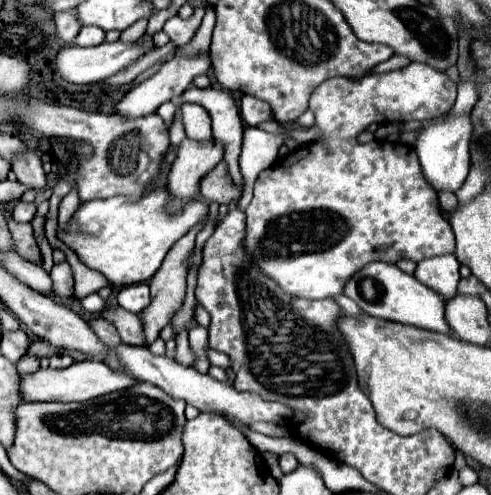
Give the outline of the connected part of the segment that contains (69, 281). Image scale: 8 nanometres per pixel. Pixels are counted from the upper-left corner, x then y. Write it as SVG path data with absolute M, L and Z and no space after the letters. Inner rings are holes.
M67 260L53 266L50 272L53 281L53 294L61 298L70 298L73 295L74 279L71 267Z

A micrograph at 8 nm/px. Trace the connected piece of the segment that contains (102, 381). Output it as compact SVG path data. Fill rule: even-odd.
M83 360L63 370L41 368L31 376L23 376L21 394L25 402L87 402L87 400L93 400L93 398L99 398L111 392L119 392L123 388L131 388L135 384L137 380L129 376L127 372L113 370L105 362L99 362L99 360Z

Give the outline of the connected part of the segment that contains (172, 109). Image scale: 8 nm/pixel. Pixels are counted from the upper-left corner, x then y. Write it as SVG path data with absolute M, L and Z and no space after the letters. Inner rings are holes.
M165 102L165 104L161 104L159 106L159 110L157 110L157 114L165 120L165 124L169 126L171 124L171 120L175 118L175 112L177 112L177 106L173 104L173 102Z

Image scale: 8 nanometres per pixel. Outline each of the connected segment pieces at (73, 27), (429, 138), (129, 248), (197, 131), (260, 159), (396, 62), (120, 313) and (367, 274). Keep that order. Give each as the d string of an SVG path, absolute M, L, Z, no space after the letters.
M69 8L67 12L55 14L55 26L57 26L57 36L61 40L73 42L83 24L79 24L79 18L75 16L75 8Z
M469 114L451 116L451 118L439 116L439 118L433 118L429 126L421 128L421 134L415 142L415 150L421 160L423 176L435 192L457 192L463 186L467 172L469 172L469 166L471 166L469 138L471 138Z
M151 186L139 200L113 196L85 202L73 214L63 242L79 256L85 266L101 272L113 286L147 282L159 270L169 248L193 226L201 224L209 214L209 204L203 200L203 196L195 196L177 214L169 214L169 198L171 196L167 188Z
M183 104L181 118L185 124L185 132L193 140L209 140L211 138L211 118L207 116L205 108L199 104Z
M245 128L243 132L243 152L239 158L241 174L245 178L245 194L239 206L245 210L253 197L255 178L263 168L269 168L277 160L277 150L283 144L283 136L269 134L259 128Z
M393 54L389 60L377 64L371 74L381 74L381 72L389 72L389 70L399 70L399 68L405 68L409 64L409 58L405 56L399 56L399 54Z
M113 306L113 308L105 308L101 312L101 316L105 320L109 320L119 336L121 336L121 342L125 344L133 344L133 346L143 346L143 326L141 326L141 320L137 314L131 314L119 306Z
M387 262L365 264L345 284L343 294L349 296L363 312L367 312L371 316L385 318L385 320L391 320L391 322L411 324L411 326L433 330L433 332L443 332L443 334L451 332L447 322L445 322L445 302L443 302L443 298L437 296L427 286L423 286L415 276L399 270L395 264L387 264Z

